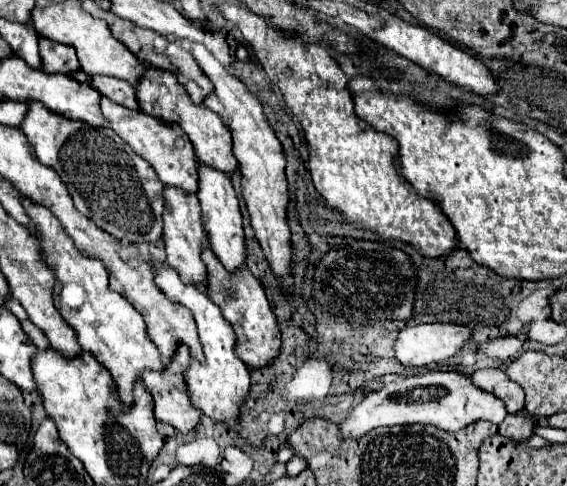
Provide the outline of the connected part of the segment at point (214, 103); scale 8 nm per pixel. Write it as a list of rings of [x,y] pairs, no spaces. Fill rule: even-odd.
[[[222,63],[200,65],[208,79],[214,85],[214,91],[204,99],[204,105],[218,113],[226,127],[232,133],[234,141],[234,157],[238,159],[238,169],[242,173],[242,197],[246,201],[250,223],[256,231],[256,239],[262,245],[266,259],[270,261],[280,285],[288,291],[292,289],[290,275],[290,229],[286,225],[286,203],[288,203],[288,187],[286,187],[286,159],[282,153],[282,145],[276,139],[268,117],[264,115],[262,103],[258,97],[236,77],[228,73]]]

